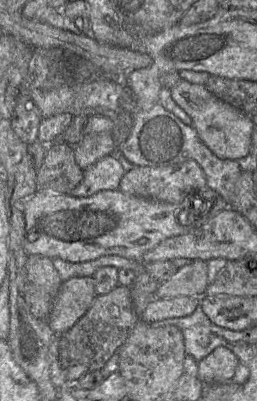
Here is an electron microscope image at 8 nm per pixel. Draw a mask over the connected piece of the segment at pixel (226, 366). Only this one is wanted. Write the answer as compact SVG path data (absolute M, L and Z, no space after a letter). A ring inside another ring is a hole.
M220 346L198 362L197 377L204 385L228 383L239 363L239 359L230 349Z

